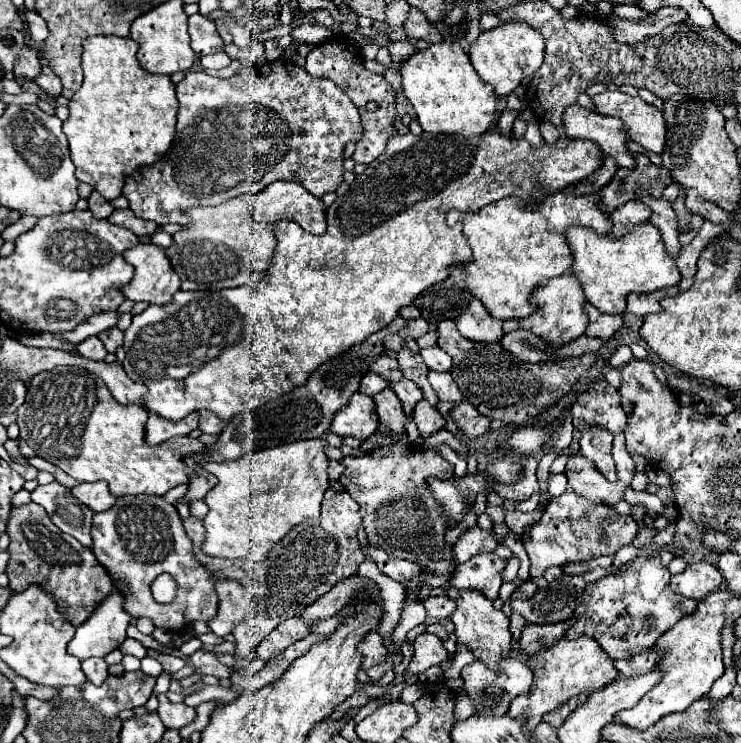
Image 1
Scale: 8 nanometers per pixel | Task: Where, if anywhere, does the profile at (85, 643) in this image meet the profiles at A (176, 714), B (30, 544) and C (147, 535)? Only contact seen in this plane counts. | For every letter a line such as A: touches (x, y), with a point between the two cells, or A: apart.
A: apart
B: touches (95, 608)
C: touches (124, 608)

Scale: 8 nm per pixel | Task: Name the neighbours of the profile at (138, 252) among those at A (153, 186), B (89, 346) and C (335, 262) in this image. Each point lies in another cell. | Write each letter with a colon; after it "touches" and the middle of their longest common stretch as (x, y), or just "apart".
A: apart
B: apart
C: touches (167, 302)

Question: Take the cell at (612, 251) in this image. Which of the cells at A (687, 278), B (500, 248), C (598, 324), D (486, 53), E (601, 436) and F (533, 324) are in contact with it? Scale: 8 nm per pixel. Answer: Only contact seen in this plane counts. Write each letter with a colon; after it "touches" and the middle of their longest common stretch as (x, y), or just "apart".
A: touches (678, 270)
B: touches (568, 244)
C: touches (600, 309)
D: apart
E: apart
F: touches (580, 285)

